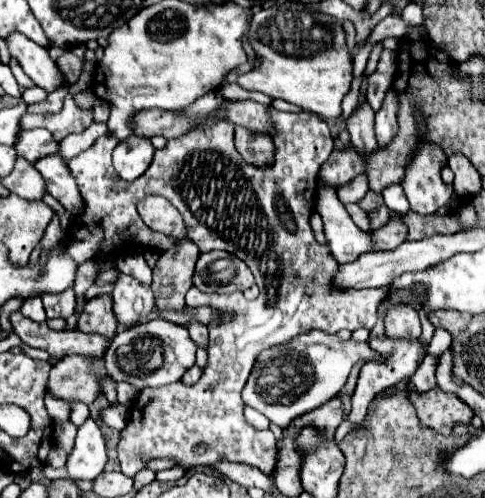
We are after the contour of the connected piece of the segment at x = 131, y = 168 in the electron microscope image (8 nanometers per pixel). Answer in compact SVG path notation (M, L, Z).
M132 135L132 139L118 143L118 147L114 149L114 169L124 181L134 181L146 173L152 157L154 147L150 139Z

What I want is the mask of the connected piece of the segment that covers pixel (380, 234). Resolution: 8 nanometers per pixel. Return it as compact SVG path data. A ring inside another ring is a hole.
M392 219L388 227L382 227L372 233L372 251L392 251L406 241L406 227Z

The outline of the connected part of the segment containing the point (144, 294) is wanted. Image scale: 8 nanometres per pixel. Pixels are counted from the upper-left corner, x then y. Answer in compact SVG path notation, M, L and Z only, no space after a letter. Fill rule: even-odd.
M120 275L114 285L112 299L118 323L134 323L134 319L144 317L154 309L152 291L130 275Z

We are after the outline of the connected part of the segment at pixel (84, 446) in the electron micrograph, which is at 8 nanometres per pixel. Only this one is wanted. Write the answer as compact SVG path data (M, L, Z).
M89 417L78 430L73 450L68 457L72 479L96 479L107 462L105 440L96 421Z

